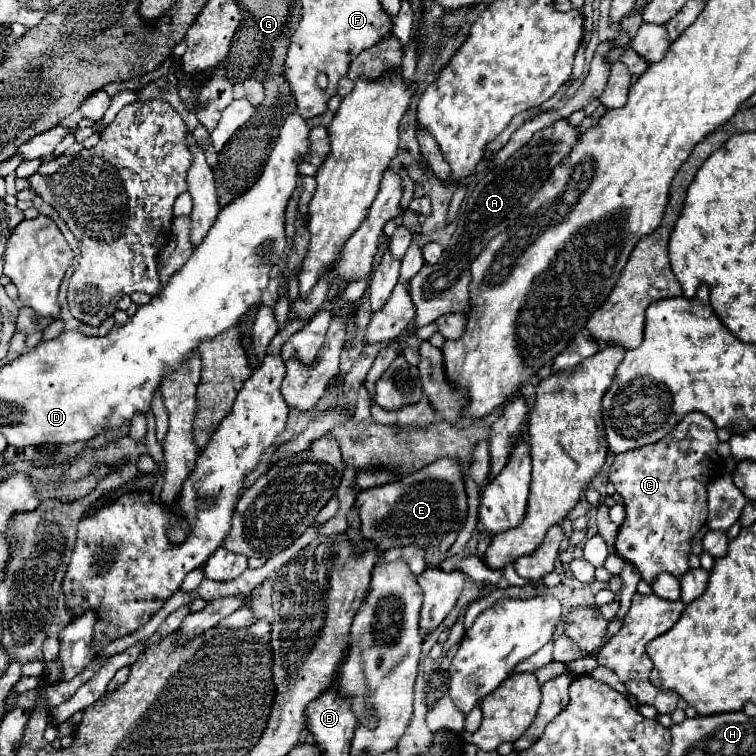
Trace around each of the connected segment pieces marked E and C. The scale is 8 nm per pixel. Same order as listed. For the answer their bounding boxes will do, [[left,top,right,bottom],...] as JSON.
[[354,458,468,566],[608,412,722,584]]

